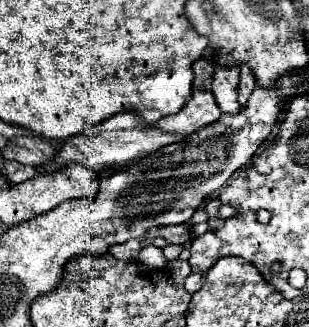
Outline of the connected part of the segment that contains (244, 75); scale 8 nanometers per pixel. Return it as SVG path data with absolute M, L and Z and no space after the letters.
M239 63L239 103L241 103L241 107L247 105L247 99L249 99L253 89L255 89L253 71L249 71L247 65Z

